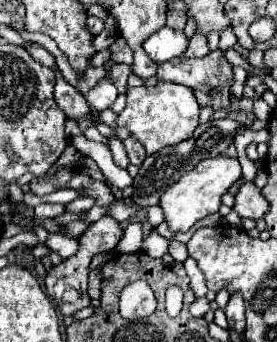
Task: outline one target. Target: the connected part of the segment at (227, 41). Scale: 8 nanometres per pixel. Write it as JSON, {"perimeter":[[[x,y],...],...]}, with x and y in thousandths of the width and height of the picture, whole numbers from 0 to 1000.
{"perimeter":[[[823,79],[794,96],[791,143],[819,146],[841,140],[856,126],[856,108],[848,105],[838,79]]]}

